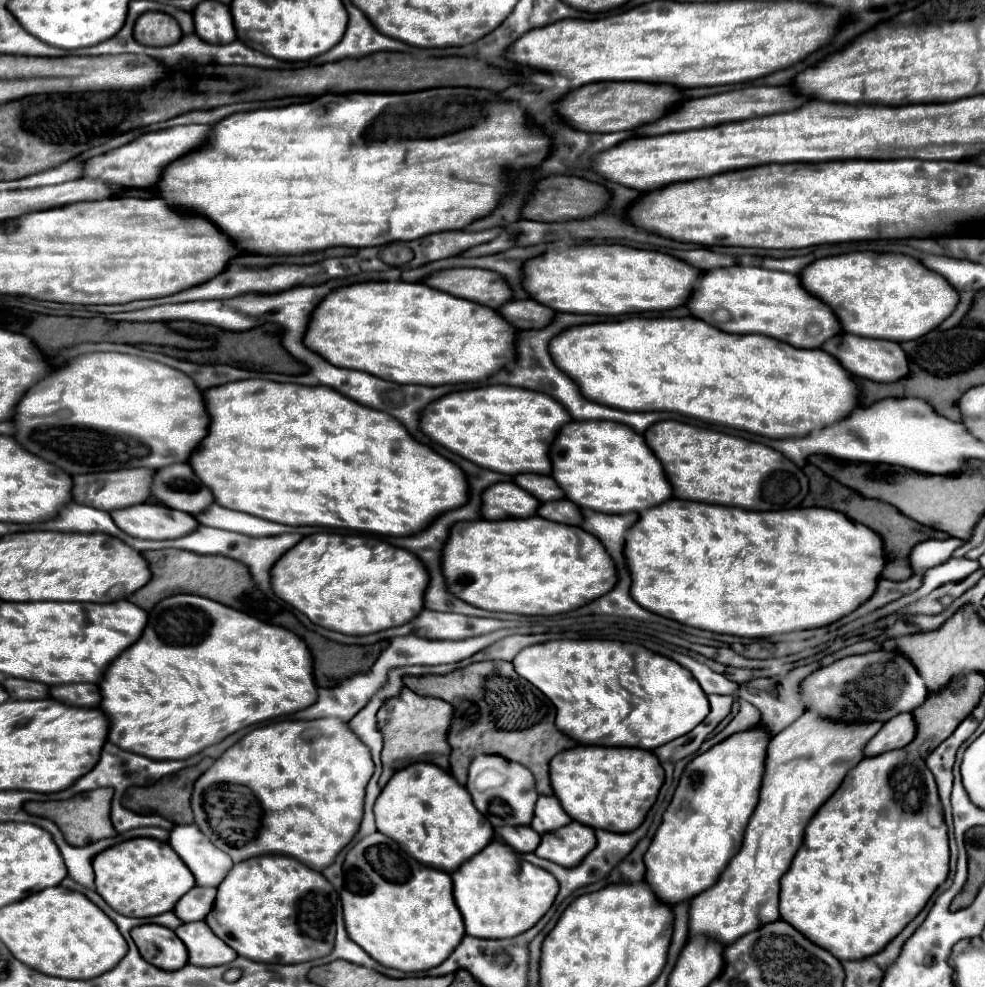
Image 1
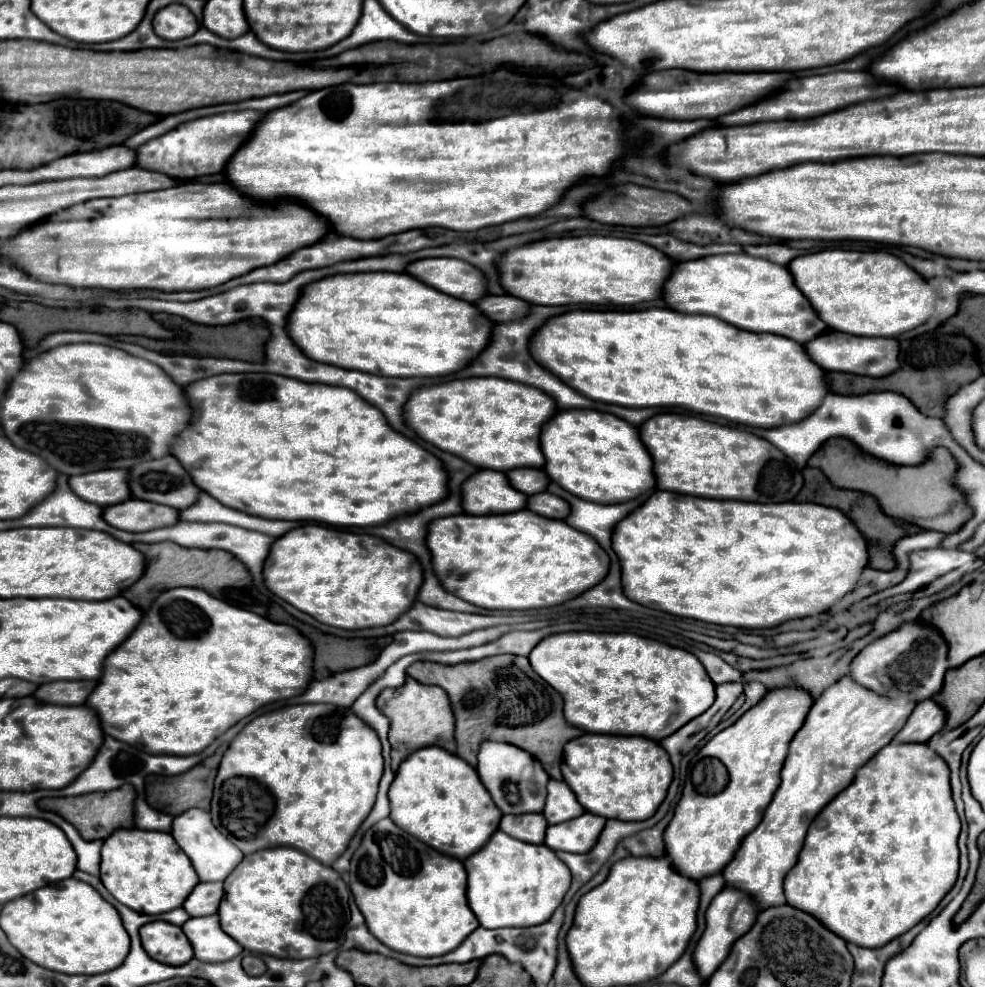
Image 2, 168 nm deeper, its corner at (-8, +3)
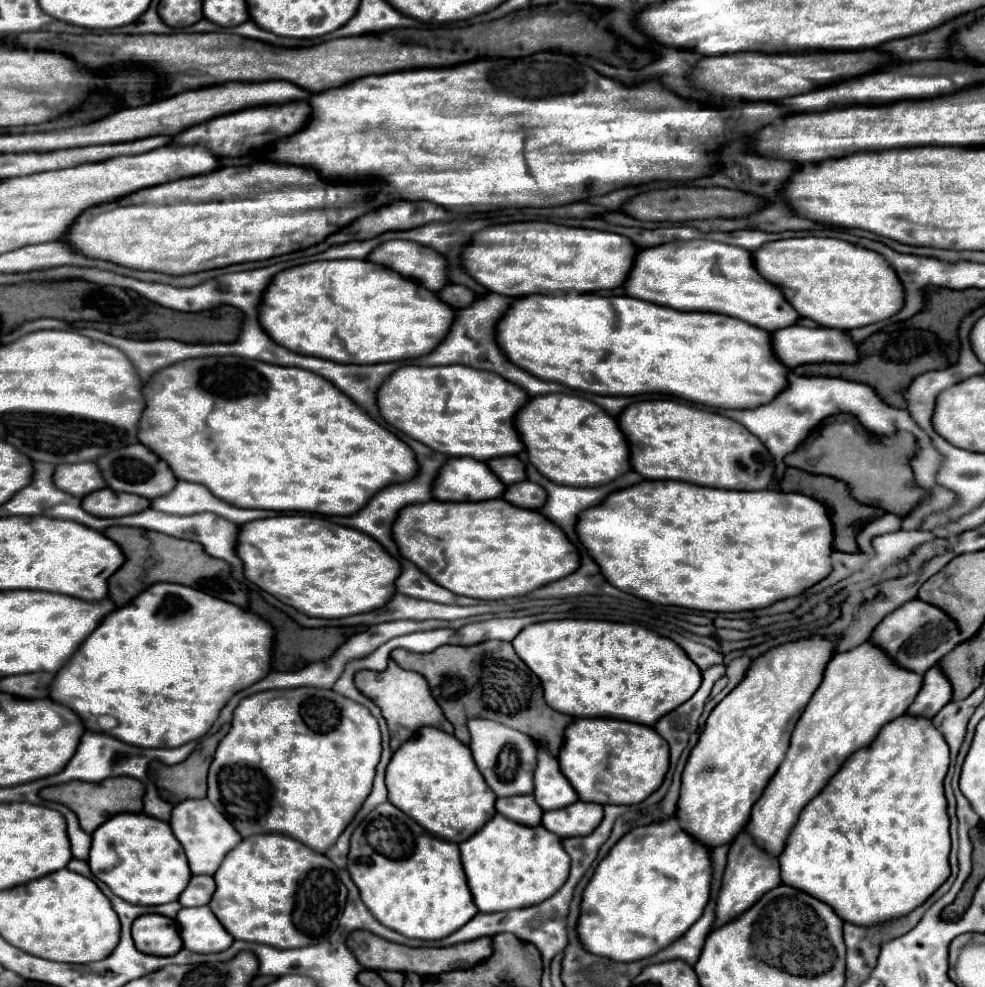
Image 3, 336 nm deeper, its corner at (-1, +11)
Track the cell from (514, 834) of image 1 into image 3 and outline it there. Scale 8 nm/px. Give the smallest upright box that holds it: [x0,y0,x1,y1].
[496,795,542,825]

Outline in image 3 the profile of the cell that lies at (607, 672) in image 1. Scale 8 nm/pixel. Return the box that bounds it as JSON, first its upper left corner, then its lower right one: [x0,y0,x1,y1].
[512,621,702,727]

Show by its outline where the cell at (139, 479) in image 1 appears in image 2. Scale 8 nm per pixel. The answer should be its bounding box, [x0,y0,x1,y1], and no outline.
[69,471,131,507]

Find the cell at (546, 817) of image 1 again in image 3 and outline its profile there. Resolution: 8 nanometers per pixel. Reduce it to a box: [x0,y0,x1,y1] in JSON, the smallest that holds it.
[534,747,578,811]

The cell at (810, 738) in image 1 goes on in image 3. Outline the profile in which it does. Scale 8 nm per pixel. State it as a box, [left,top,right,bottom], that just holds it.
[746,641,922,855]

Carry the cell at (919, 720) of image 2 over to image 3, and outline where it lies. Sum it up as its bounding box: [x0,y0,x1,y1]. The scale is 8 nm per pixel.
[908,663,952,719]

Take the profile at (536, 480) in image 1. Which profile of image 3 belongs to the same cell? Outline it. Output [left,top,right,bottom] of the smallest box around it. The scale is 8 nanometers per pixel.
[486,455,526,485]

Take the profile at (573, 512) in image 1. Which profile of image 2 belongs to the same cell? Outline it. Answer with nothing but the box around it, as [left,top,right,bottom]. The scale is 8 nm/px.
[529,491,571,519]

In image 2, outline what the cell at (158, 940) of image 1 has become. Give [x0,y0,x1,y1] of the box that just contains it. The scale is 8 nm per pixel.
[141,921,193,965]

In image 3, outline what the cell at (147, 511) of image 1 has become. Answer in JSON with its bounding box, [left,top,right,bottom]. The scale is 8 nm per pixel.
[82,487,150,517]

